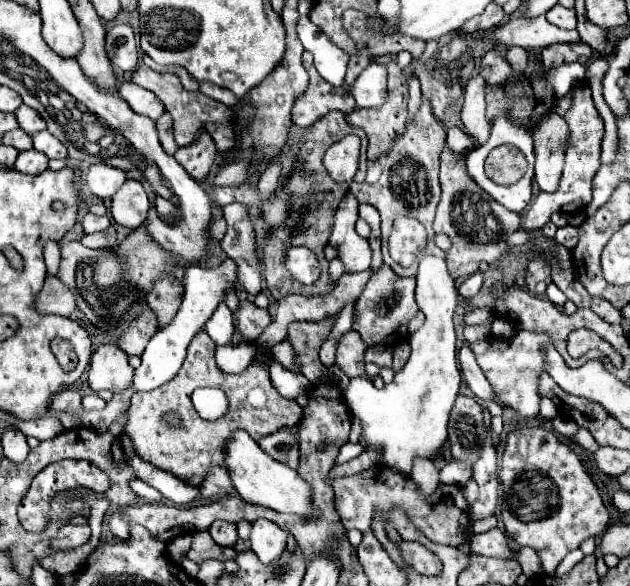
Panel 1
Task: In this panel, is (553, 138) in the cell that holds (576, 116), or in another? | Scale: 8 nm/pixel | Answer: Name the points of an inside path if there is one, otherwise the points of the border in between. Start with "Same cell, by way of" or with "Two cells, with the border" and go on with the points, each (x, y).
Two cells, with the border (542, 191), (553, 193), (558, 188), (561, 179), (564, 166), (564, 145), (566, 139), (568, 139), (568, 126), (563, 117)

